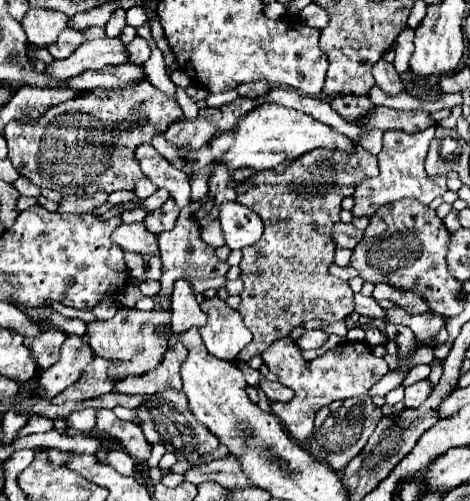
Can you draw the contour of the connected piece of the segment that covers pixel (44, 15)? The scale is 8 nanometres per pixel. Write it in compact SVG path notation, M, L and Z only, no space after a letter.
M29 9L23 23L27 39L35 47L49 47L57 43L59 33L67 27L69 17L51 9Z

